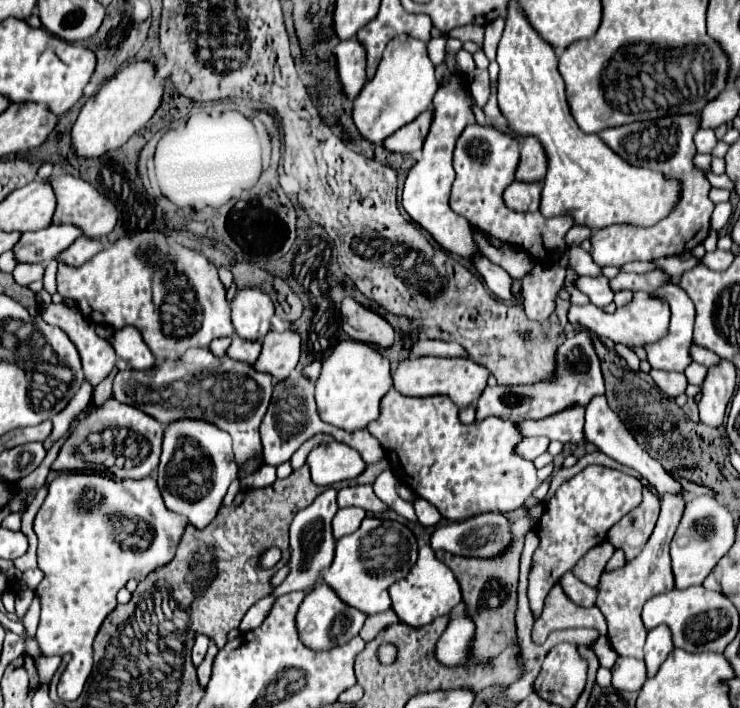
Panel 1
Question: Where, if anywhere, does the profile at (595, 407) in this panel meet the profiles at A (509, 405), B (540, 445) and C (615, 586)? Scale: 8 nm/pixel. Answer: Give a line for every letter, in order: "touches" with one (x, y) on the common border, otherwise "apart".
A: touches (592, 398)
B: apart
C: touches (672, 493)

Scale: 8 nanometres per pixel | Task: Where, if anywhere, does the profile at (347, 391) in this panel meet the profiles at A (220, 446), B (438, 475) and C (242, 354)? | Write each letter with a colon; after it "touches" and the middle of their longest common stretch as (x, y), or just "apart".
A: apart
B: touches (380, 410)
C: apart

